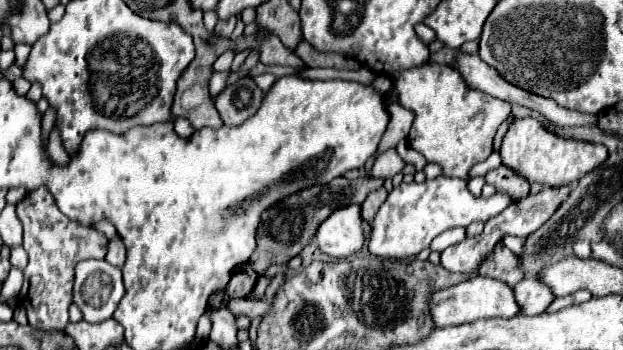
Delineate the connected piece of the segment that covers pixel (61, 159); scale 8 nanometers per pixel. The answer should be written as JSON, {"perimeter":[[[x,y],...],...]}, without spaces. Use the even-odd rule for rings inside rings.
{"perimeter":[[[54,126],[50,132],[47,149],[50,157],[56,164],[61,166],[68,164],[70,158],[62,146],[57,126]]]}

